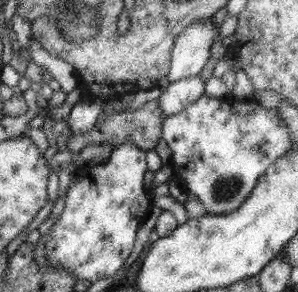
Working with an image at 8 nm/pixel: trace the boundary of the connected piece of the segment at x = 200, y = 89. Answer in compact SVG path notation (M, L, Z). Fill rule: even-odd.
M199 76L185 80L170 82L166 89L162 89L159 108L162 110L161 118L176 115L190 104L193 104L204 94L205 83Z

